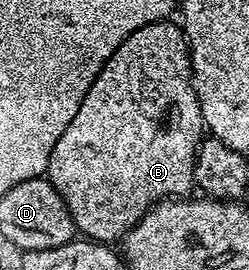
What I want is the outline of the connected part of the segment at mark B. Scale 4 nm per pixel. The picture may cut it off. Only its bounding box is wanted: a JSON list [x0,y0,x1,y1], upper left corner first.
[46,19,206,243]

